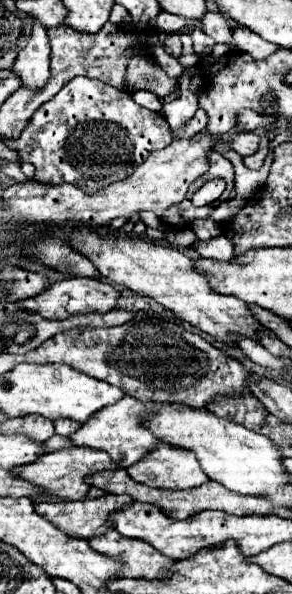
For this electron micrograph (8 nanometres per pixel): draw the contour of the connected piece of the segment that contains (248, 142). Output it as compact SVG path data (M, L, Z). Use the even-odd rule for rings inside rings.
M241 131L241 133L233 133L229 139L227 139L227 145L231 149L235 149L239 155L247 157L247 155L253 155L257 151L257 145L259 145L259 135L253 133L253 131Z

